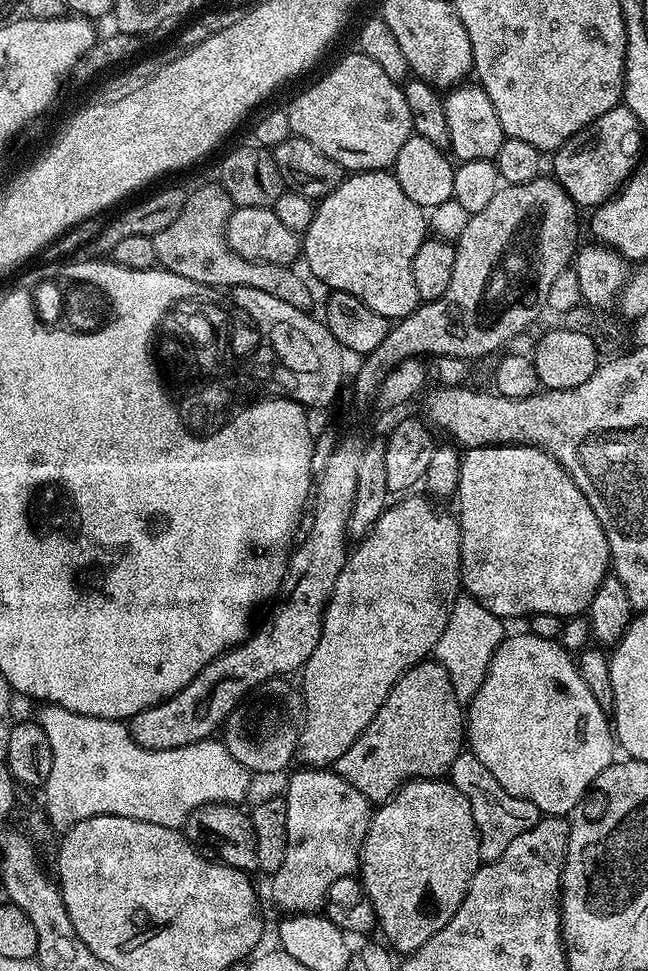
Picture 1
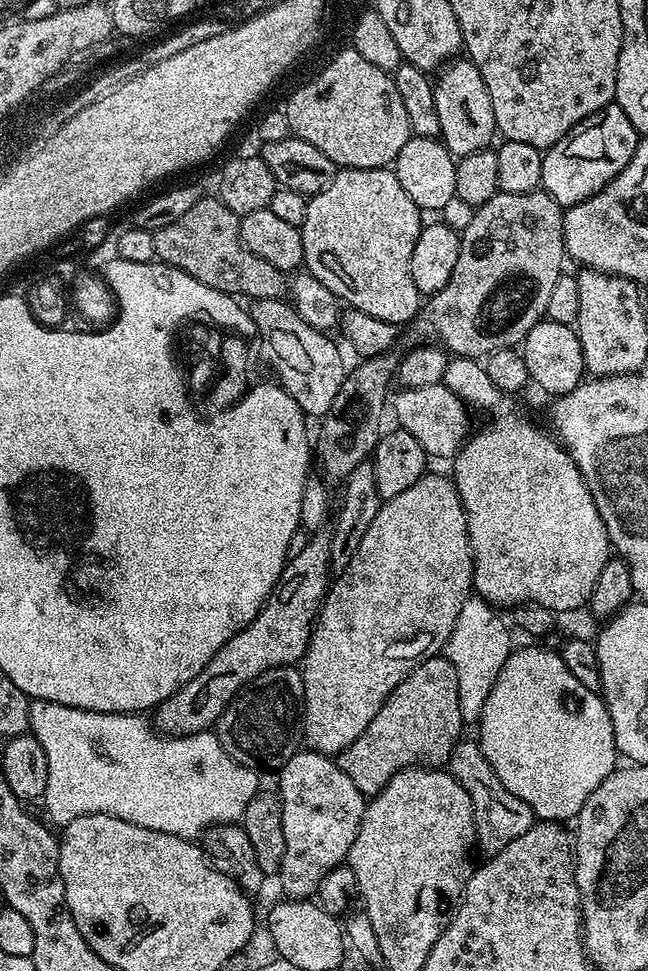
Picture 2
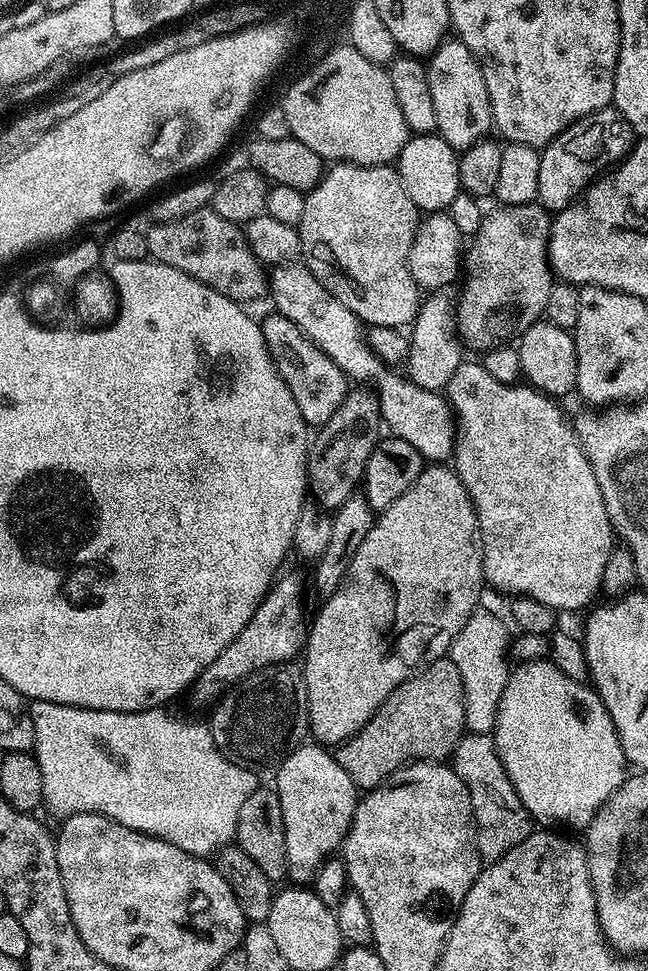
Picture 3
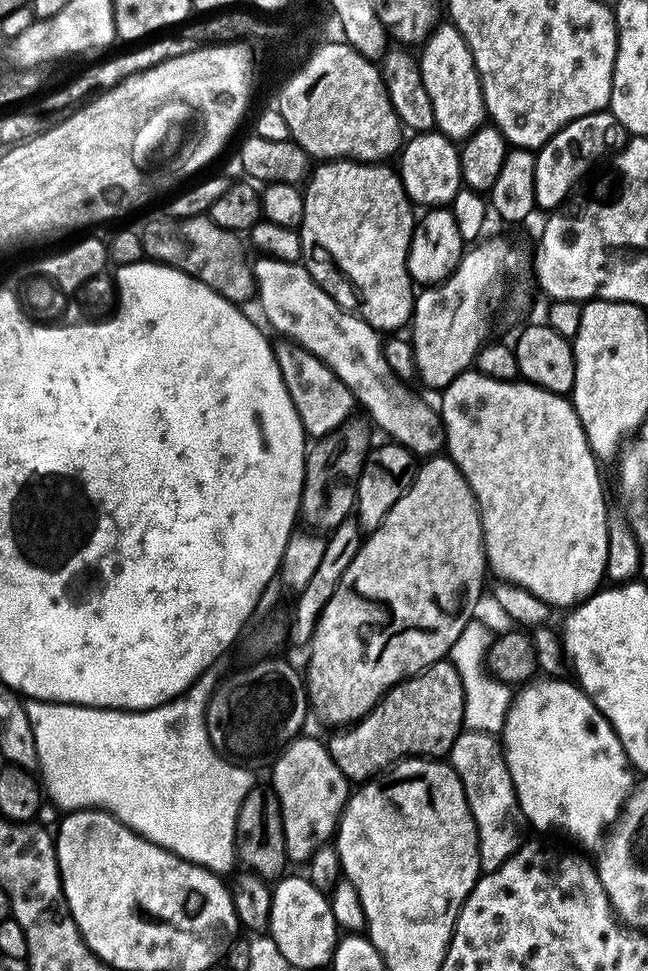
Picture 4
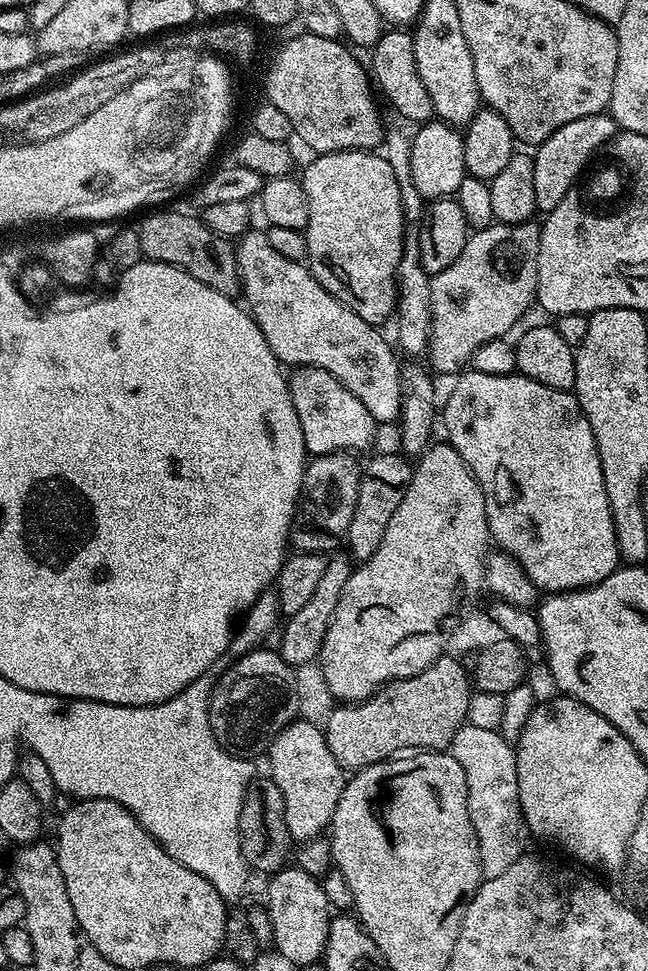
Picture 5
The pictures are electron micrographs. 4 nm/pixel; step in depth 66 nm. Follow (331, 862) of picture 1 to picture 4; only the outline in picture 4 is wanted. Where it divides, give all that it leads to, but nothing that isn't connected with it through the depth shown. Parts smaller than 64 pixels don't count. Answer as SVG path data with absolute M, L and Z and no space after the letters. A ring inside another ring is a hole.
M301 734L289 744L284 745L279 755L275 757L277 760L272 764L270 787L276 793L280 803L282 830L286 834L286 850L289 861L292 862L311 860L319 848L325 847L335 837L336 829L340 826L340 815L344 812L350 795L350 781L344 777L342 770L338 770L334 758L328 753L327 743L323 739L315 740L314 737L308 735Z

